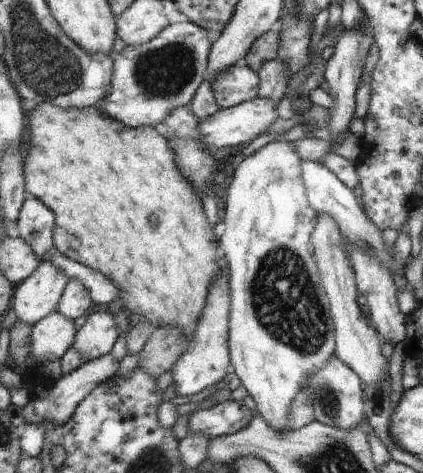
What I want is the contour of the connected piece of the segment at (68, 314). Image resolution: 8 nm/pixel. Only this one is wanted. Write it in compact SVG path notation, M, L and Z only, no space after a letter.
M76 279L68 281L65 291L55 308L56 311L61 312L66 318L73 321L87 315L93 309L95 309L95 306L88 294L88 290L86 290L83 282Z

